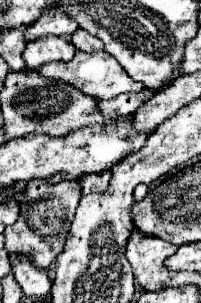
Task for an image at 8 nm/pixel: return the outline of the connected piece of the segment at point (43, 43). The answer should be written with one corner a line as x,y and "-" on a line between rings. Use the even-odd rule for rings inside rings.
40,37
36,41
30,41
24,51
24,61
30,69
36,69
50,61
70,61
74,57
74,45
68,39
62,37

